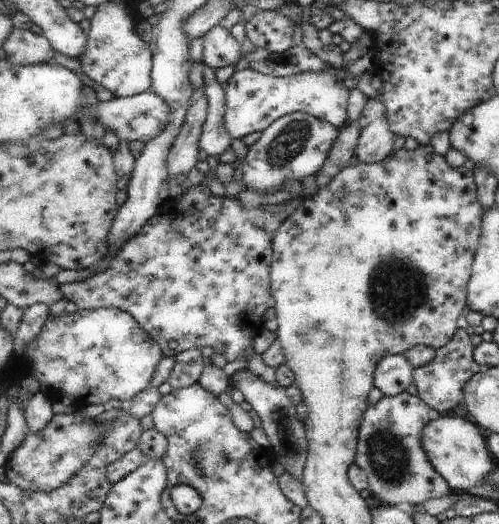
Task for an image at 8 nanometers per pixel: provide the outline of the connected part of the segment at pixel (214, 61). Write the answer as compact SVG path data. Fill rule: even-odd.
M220 25L211 29L204 37L204 62L209 67L222 69L236 65L242 59L242 44L234 39L230 30Z

